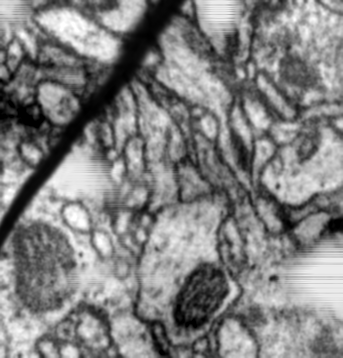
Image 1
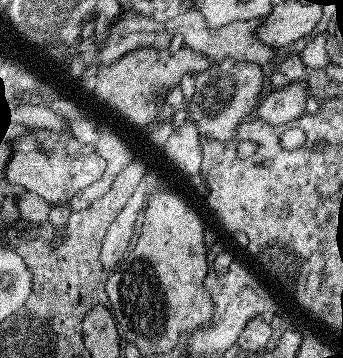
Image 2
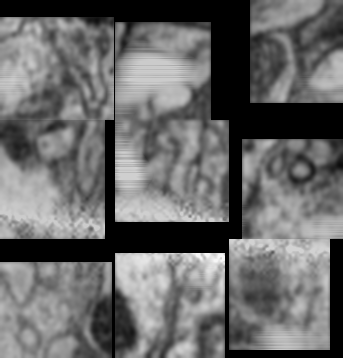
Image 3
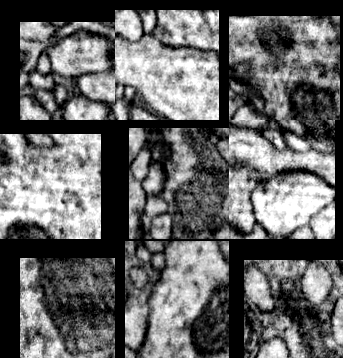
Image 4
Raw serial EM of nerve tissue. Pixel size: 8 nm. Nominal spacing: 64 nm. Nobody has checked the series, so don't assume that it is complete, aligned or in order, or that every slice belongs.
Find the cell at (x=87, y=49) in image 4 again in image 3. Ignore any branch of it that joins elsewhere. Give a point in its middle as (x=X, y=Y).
(x=174, y=41)

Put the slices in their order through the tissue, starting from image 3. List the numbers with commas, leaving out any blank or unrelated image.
3, 1, 2, 4

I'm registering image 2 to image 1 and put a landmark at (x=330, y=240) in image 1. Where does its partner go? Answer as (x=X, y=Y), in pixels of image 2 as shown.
(x=20, y=231)

